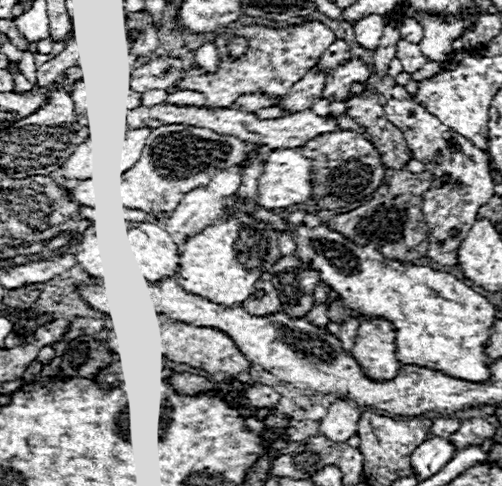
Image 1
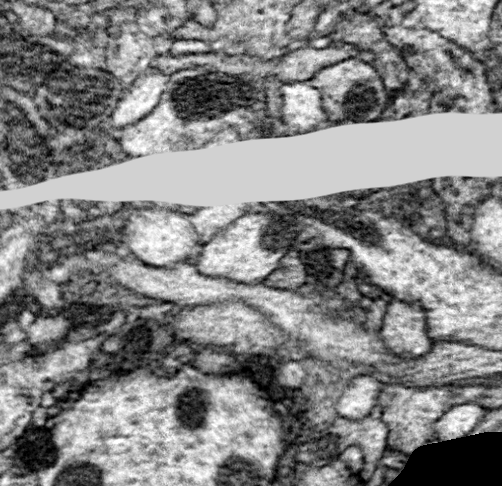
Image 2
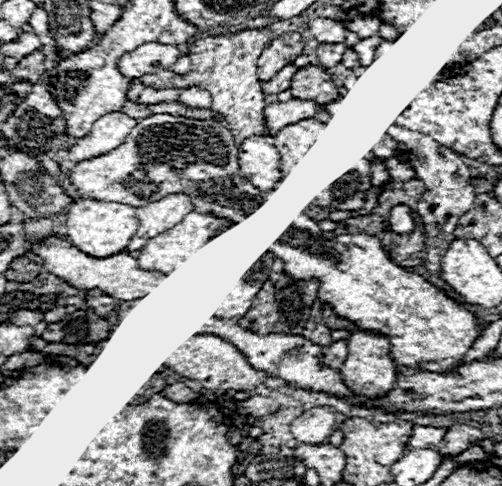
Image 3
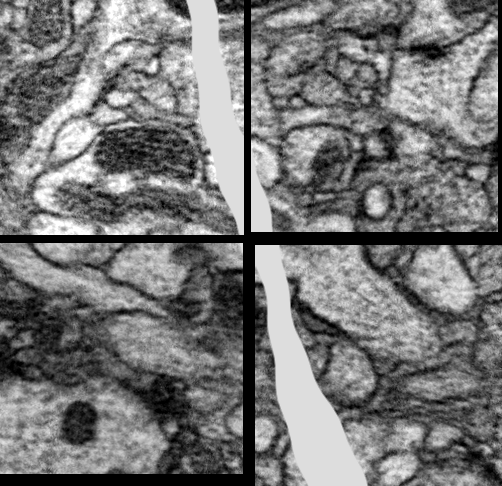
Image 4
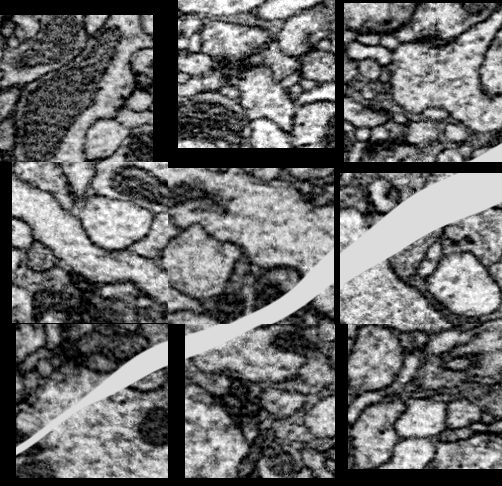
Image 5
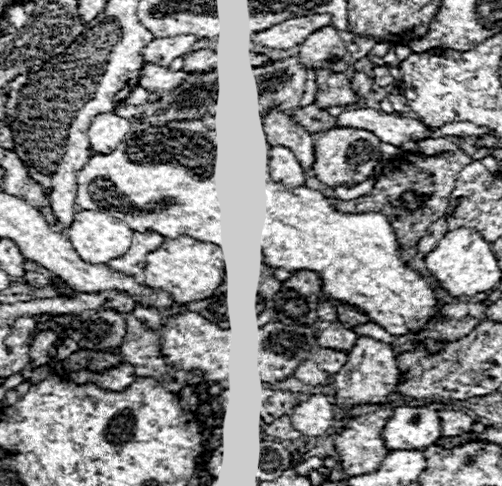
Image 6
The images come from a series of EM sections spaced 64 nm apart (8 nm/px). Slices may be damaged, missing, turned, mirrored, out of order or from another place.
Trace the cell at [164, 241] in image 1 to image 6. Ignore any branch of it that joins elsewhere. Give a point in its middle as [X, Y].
[96, 237]

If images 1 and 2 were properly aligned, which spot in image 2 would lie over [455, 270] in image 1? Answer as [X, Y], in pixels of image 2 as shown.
[479, 251]

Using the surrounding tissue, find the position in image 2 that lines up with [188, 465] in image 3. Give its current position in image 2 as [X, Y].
[227, 439]

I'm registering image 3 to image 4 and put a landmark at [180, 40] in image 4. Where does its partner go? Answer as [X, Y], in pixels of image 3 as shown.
[211, 36]

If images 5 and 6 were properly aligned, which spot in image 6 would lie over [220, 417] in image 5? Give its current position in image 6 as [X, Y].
[177, 415]

